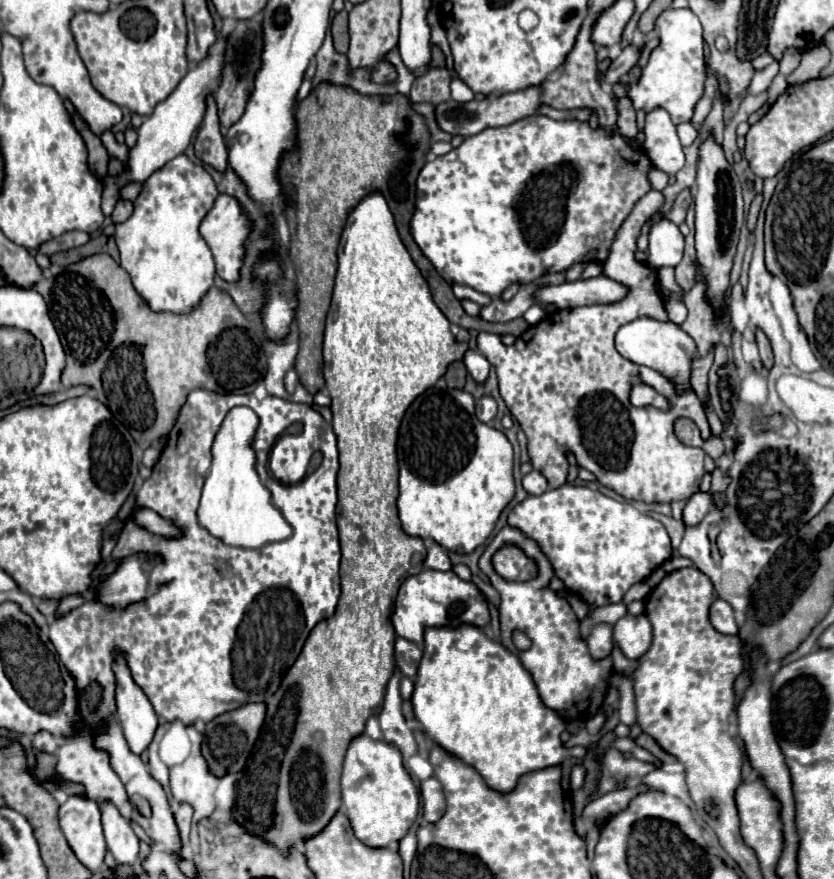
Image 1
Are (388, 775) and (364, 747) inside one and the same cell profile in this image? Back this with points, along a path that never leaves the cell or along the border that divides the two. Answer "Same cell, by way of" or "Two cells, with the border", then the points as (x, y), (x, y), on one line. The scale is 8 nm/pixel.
Same cell, by way of (373, 766)

